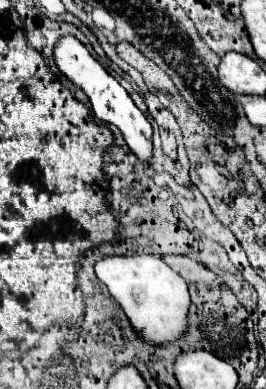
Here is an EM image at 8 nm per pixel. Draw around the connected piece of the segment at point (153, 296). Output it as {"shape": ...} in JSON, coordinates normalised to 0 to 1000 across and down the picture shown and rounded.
{"shape":[[[395,656],[357,676],[357,702],[545,877],[590,887],[635,882],[703,841],[703,799],[718,779],[703,728],[598,656]]]}

